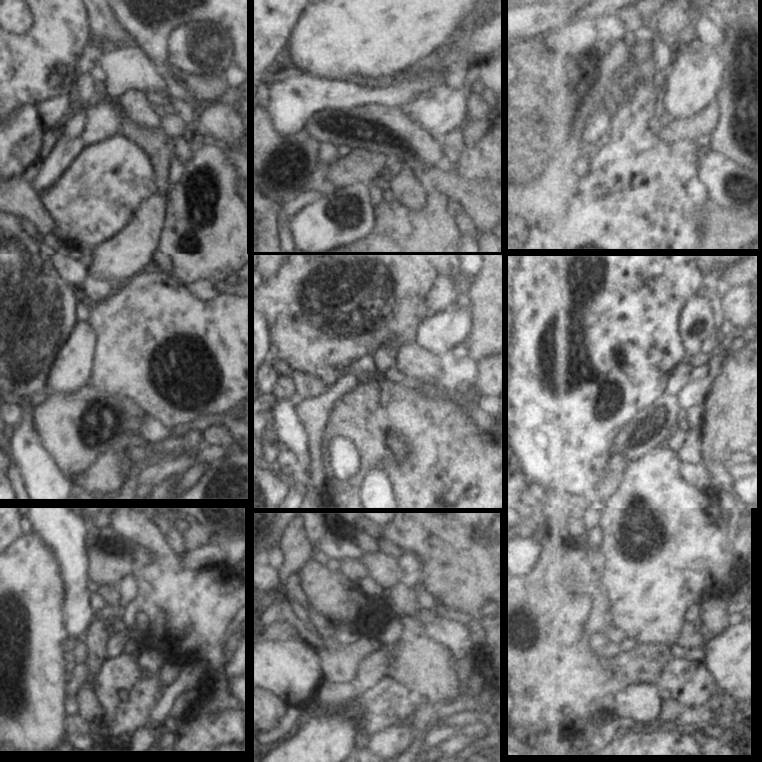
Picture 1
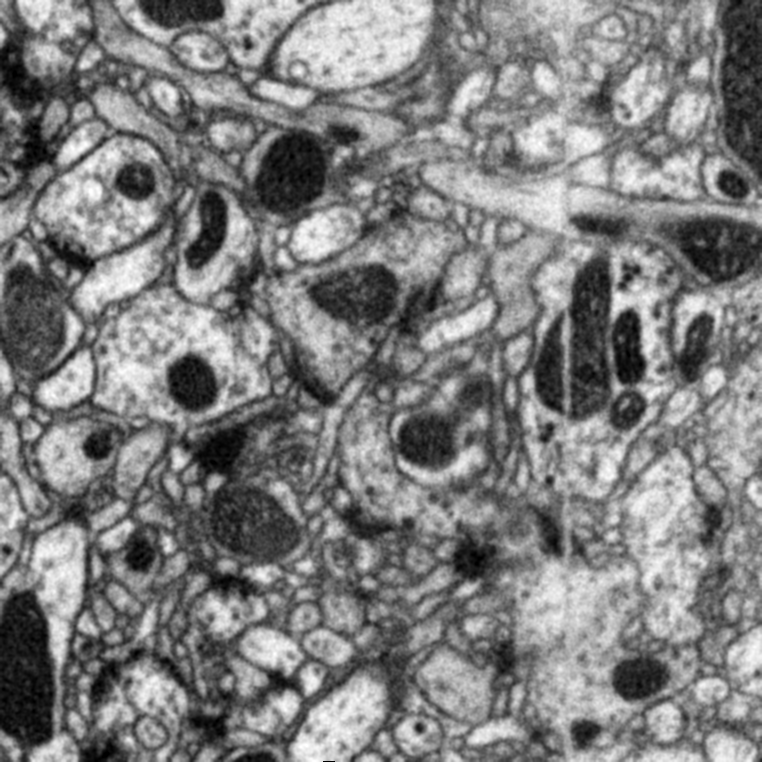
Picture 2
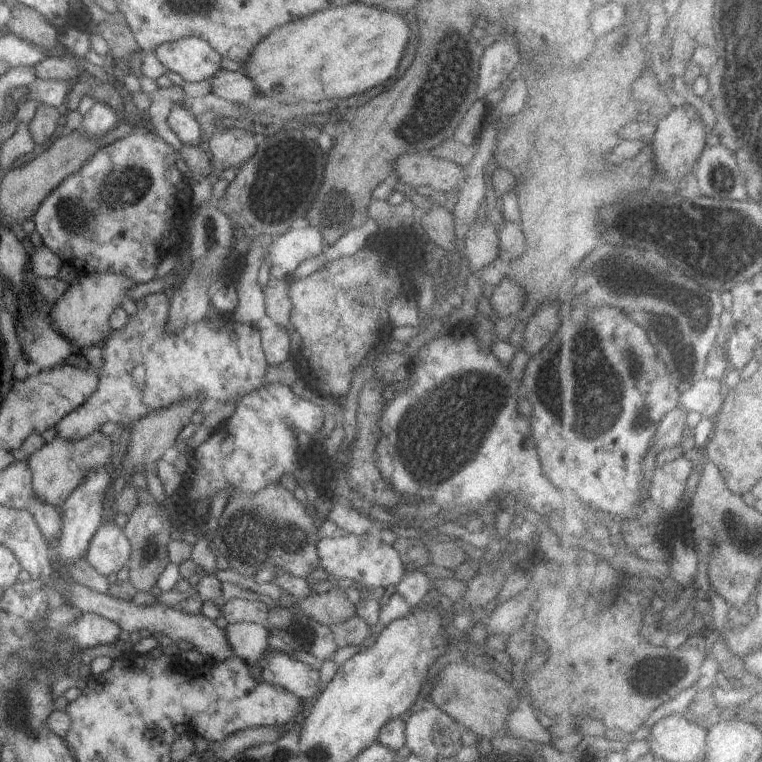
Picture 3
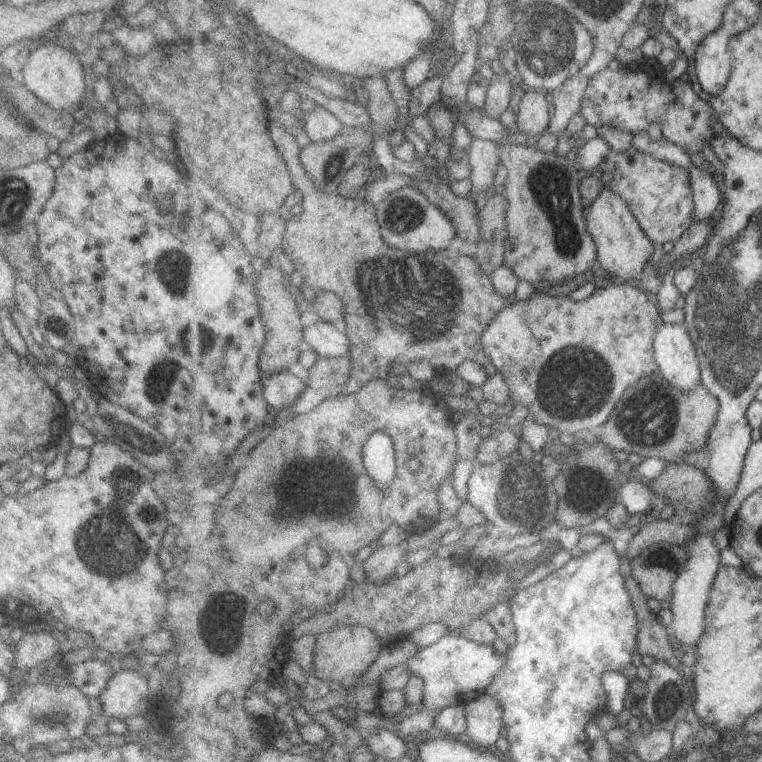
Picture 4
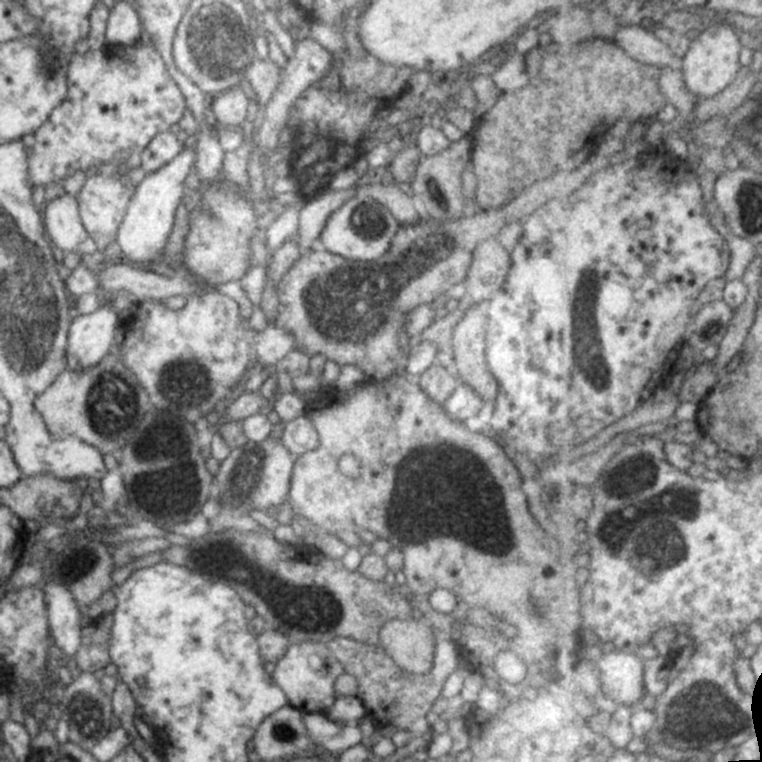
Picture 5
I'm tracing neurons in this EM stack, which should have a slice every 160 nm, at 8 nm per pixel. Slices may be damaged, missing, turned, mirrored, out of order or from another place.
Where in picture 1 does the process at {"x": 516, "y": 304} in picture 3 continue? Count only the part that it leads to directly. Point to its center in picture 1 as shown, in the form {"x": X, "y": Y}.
{"x": 439, "y": 332}

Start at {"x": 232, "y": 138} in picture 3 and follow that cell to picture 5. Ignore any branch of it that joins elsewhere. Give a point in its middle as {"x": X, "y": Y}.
{"x": 231, "y": 108}

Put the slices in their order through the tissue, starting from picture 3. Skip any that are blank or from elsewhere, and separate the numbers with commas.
3, 2, 1, 4, 5

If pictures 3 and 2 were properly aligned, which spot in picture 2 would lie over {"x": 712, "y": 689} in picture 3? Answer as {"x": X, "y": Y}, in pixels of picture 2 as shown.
{"x": 712, "y": 689}

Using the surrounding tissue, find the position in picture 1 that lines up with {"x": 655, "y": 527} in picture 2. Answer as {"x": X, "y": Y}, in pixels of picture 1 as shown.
{"x": 644, "y": 520}

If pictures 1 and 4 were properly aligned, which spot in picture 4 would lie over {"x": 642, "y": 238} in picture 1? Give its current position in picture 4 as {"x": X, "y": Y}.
{"x": 114, "y": 243}

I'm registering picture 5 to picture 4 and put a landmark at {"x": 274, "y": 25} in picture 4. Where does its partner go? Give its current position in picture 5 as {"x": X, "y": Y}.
{"x": 487, "y": 25}

